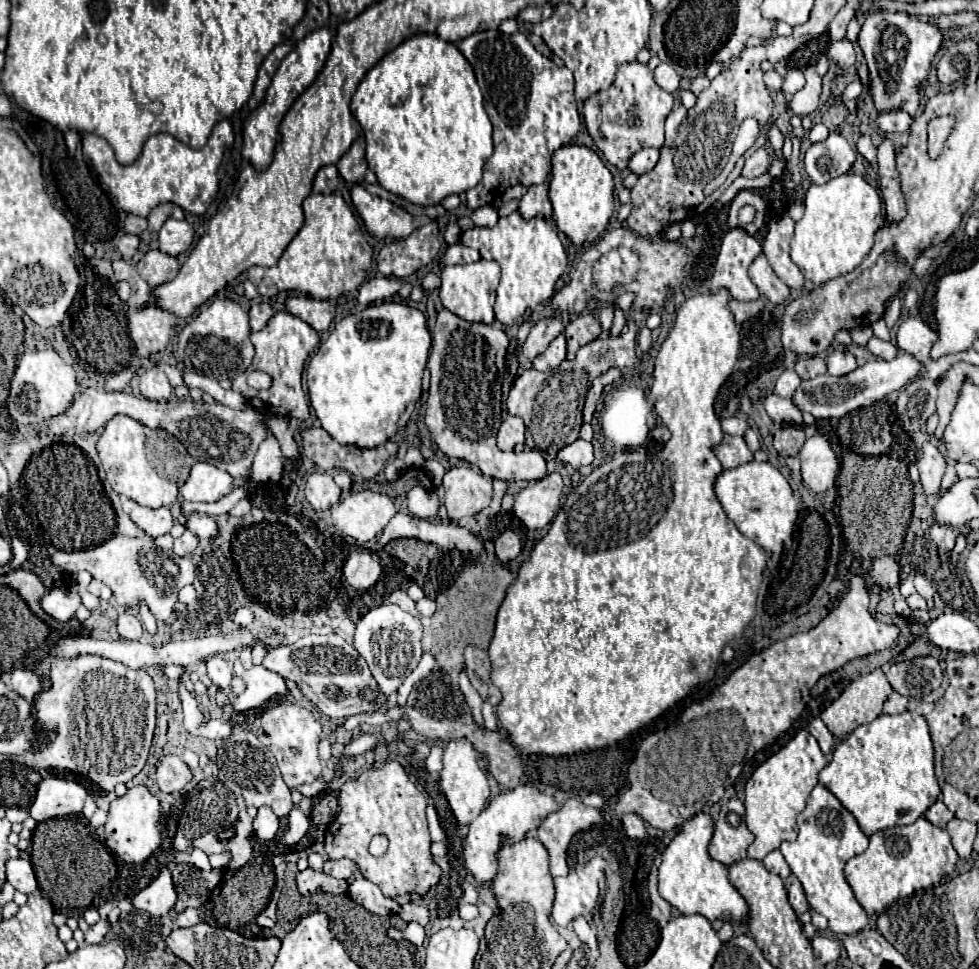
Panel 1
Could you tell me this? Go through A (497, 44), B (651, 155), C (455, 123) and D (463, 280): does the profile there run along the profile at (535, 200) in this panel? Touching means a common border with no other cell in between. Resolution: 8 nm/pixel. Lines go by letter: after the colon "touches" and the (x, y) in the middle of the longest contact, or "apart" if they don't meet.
A: touches (539, 183)
B: apart
C: apart
D: apart

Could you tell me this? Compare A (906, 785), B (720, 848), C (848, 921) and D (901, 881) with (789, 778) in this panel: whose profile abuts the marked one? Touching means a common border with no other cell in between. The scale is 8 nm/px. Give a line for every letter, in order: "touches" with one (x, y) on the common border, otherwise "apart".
A: touches (821, 770)
B: touches (753, 836)
C: touches (796, 818)
D: apart

